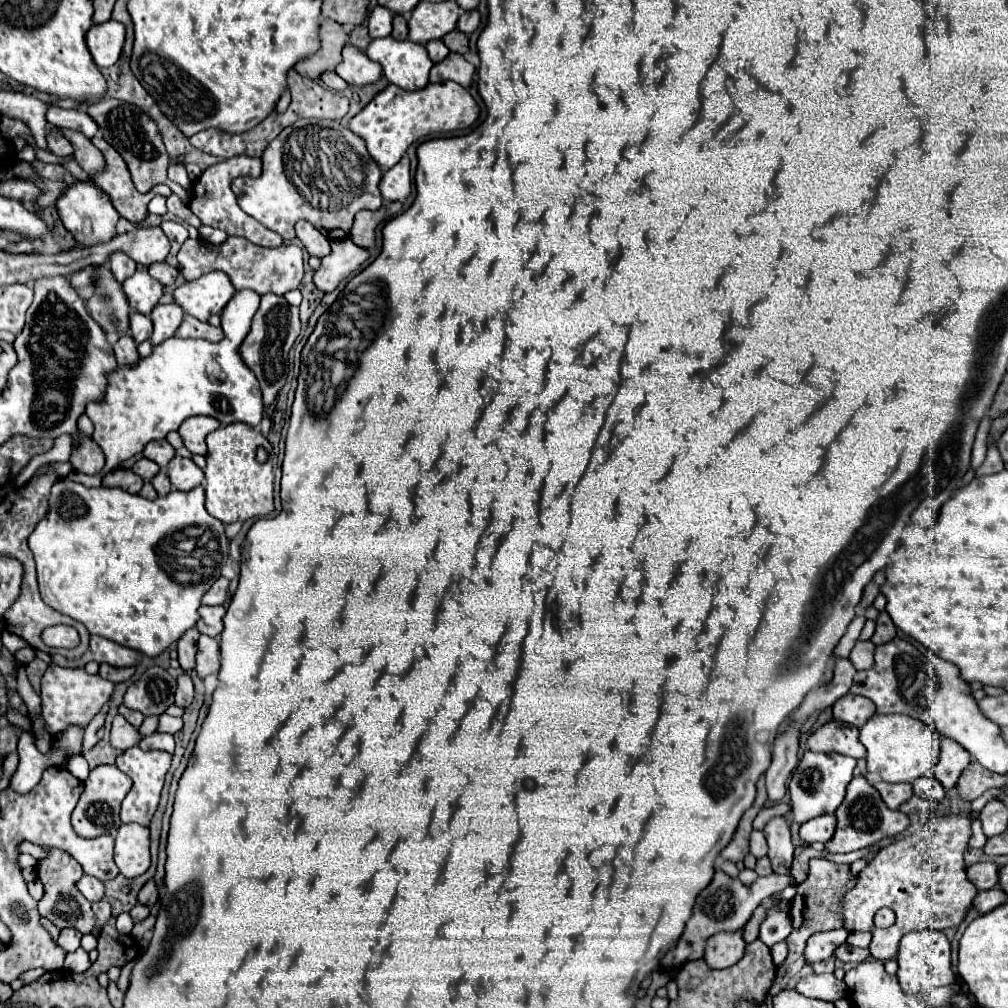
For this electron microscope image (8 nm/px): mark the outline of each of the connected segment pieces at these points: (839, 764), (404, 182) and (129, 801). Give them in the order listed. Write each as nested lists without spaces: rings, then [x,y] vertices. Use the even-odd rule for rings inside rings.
[[[805,751],[799,759],[799,765],[793,771],[793,777],[789,781],[789,793],[791,793],[791,811],[797,823],[805,823],[813,817],[835,813],[837,807],[845,799],[845,789],[853,779],[855,759],[839,753],[813,753]]]
[[[405,155],[395,167],[391,167],[381,179],[381,195],[385,201],[405,201],[411,193],[409,157]]]
[[[131,747],[127,751],[123,751],[117,759],[115,765],[133,779],[133,787],[127,793],[127,797],[123,799],[121,805],[121,819],[123,823],[139,823],[149,827],[149,821],[157,809],[159,803],[159,793],[163,789],[163,781],[165,781],[165,773],[171,765],[171,755],[167,751],[141,751],[139,747]]]

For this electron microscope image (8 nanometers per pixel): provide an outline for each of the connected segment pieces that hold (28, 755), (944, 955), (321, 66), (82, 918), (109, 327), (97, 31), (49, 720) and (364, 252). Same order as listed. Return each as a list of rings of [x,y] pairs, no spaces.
[[[23,733],[19,737],[19,765],[15,773],[9,779],[9,787],[17,793],[29,793],[33,785],[37,785],[37,777],[41,777],[41,771],[47,767],[61,766],[67,760],[67,754],[63,751],[49,751],[49,753],[39,753],[35,745],[31,745],[31,733]]]
[[[925,929],[917,933],[907,933],[905,939],[901,939],[901,949],[897,955],[899,971],[897,979],[905,993],[927,993],[941,985],[951,985],[955,981],[955,973],[951,969],[951,943],[943,931]]]
[[[323,19],[321,23],[321,49],[313,55],[309,55],[307,59],[299,61],[295,65],[295,71],[317,79],[321,77],[325,71],[335,69],[337,63],[341,63],[341,51],[349,41],[349,33],[343,29],[343,25],[337,25],[337,21],[333,19]]]
[[[43,847],[43,851],[47,853],[45,859],[37,861],[37,877],[45,887],[45,895],[39,901],[39,913],[47,919],[51,919],[53,925],[57,925],[59,929],[63,927],[73,927],[81,933],[91,933],[93,929],[101,929],[103,923],[107,923],[111,919],[111,905],[101,899],[97,903],[91,903],[89,899],[85,899],[77,889],[75,883],[81,879],[83,869],[81,865],[63,849],[53,849],[53,847]]]
[[[91,265],[89,269],[95,275],[95,293],[91,299],[87,299],[87,309],[91,317],[101,325],[107,335],[125,335],[129,331],[131,309],[125,293],[121,291],[121,283],[105,265]]]
[[[113,19],[101,25],[93,25],[87,31],[85,39],[97,67],[111,67],[113,63],[117,63],[125,43],[125,25]]]
[[[51,663],[41,681],[41,709],[43,719],[47,723],[47,731],[55,735],[63,731],[67,725],[86,727],[109,701],[113,687],[115,685],[103,679],[101,675],[89,675],[85,669],[63,669]]]
[[[349,237],[335,239],[331,241],[331,253],[321,259],[323,261],[321,269],[315,271],[313,281],[323,293],[329,293],[337,289],[337,285],[347,275],[357,271],[367,259],[369,259],[369,249],[357,247]]]

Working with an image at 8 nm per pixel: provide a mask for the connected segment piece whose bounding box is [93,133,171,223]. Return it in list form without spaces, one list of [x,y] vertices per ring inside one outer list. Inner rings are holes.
[[[101,133],[95,135],[93,145],[105,155],[105,161],[107,161],[105,173],[93,177],[93,181],[111,197],[113,207],[119,211],[121,217],[133,223],[139,223],[145,219],[147,203],[155,195],[163,195],[163,197],[171,195],[171,189],[167,185],[153,187],[149,193],[139,193],[131,181],[131,175],[123,157],[101,137]]]

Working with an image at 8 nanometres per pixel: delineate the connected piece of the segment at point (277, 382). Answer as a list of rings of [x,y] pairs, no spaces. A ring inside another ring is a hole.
[[[273,293],[263,295],[259,311],[253,317],[253,327],[241,345],[241,357],[259,379],[265,405],[271,405],[275,401],[277,393],[287,381],[287,359],[297,335],[299,335],[299,307],[289,305],[285,297],[277,297]]]

